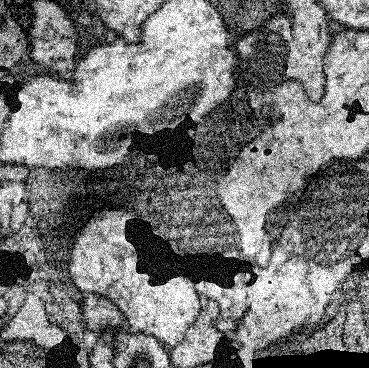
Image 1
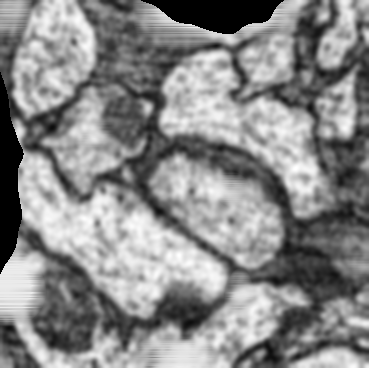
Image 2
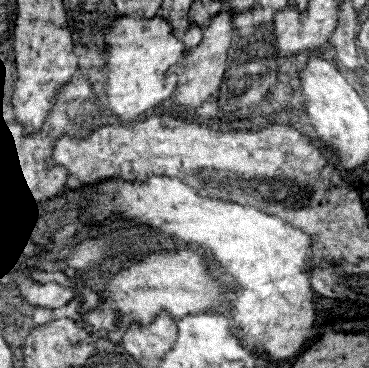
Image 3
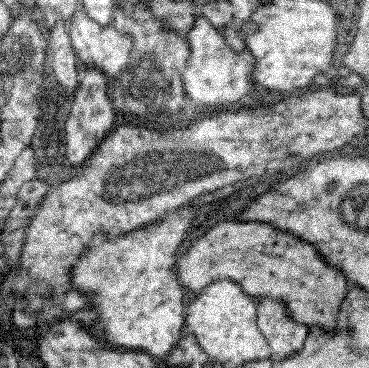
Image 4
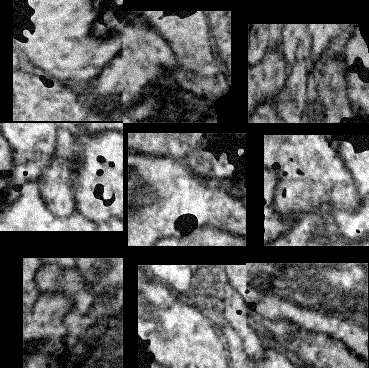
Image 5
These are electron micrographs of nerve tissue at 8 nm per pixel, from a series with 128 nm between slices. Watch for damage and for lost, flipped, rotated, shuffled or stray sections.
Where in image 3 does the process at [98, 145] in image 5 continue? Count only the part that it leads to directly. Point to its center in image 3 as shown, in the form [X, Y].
[206, 354]

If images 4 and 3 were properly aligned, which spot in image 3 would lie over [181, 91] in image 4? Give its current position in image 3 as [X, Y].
[210, 103]

